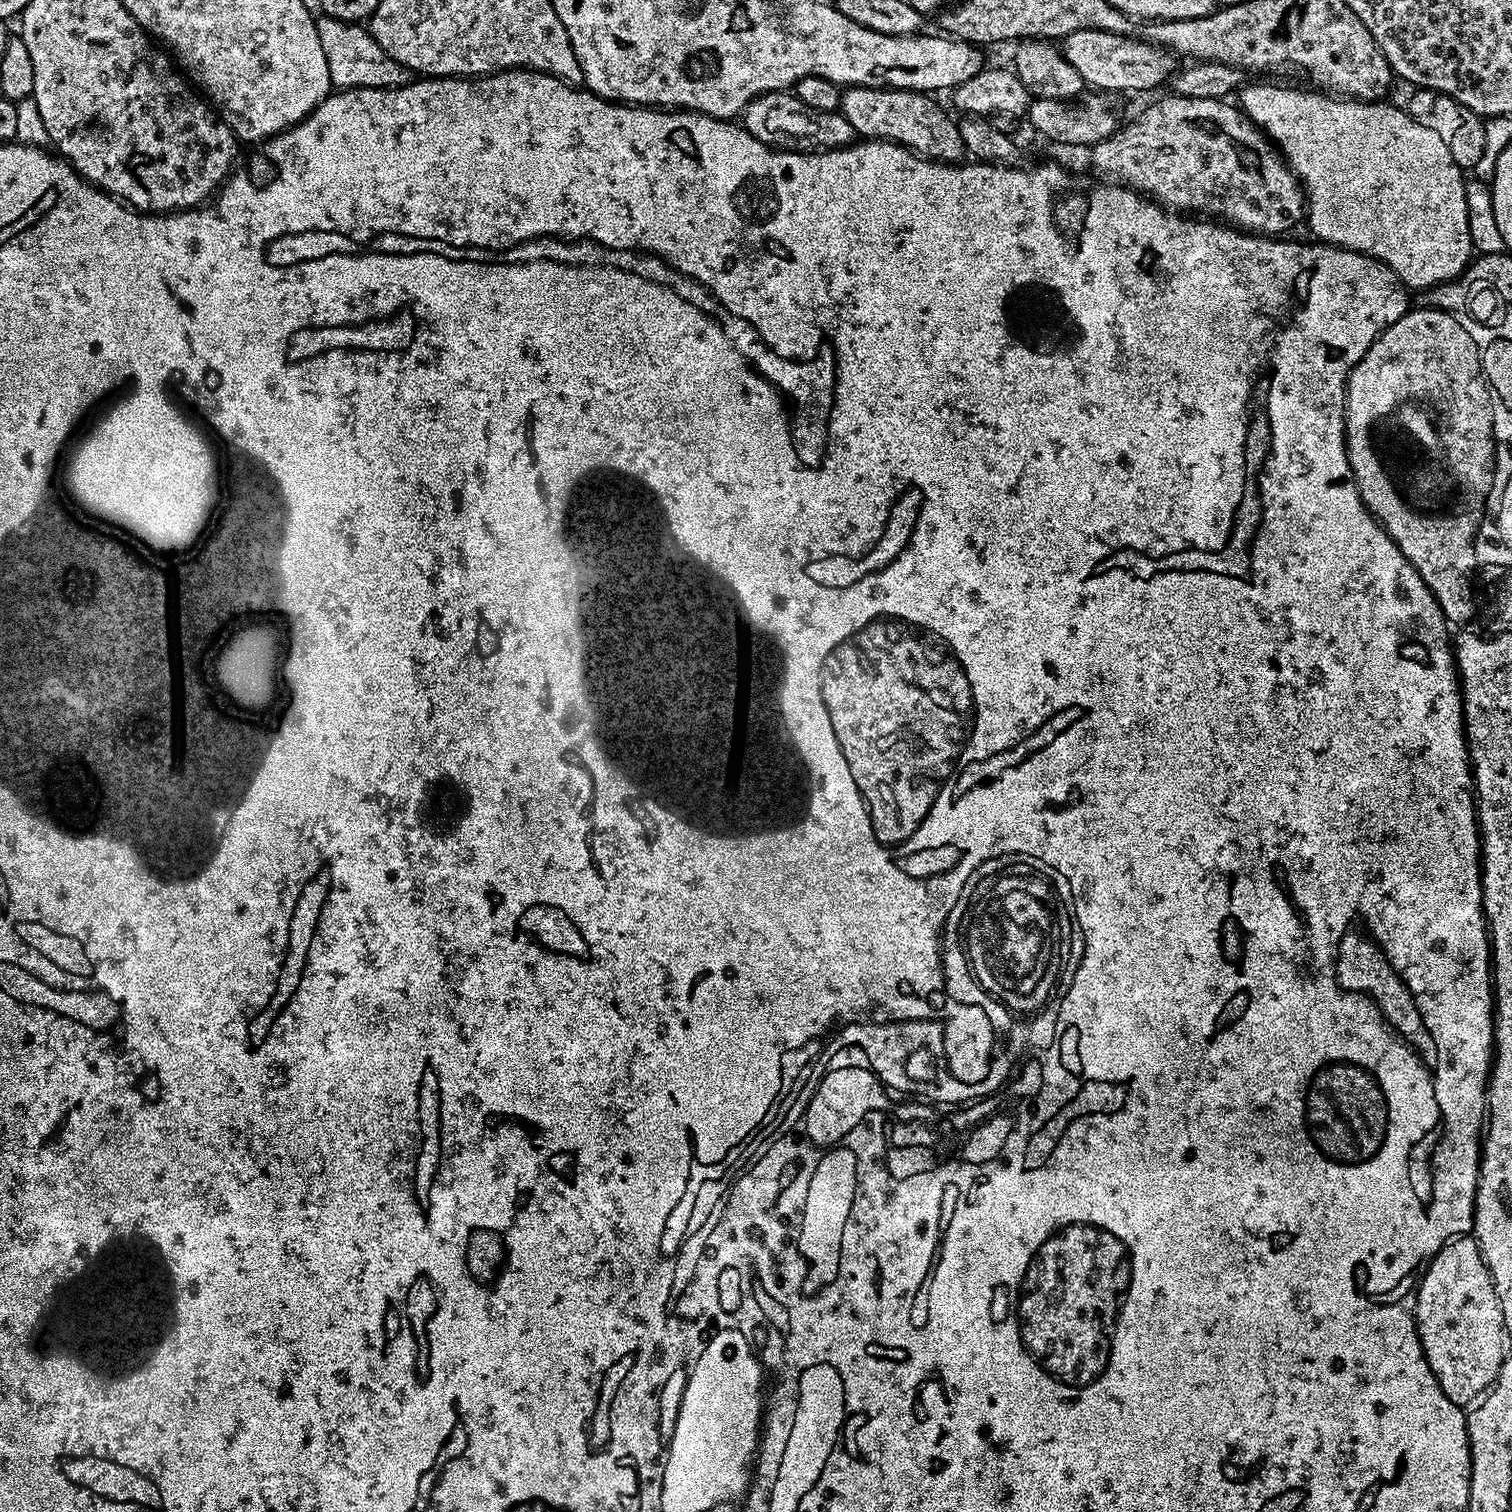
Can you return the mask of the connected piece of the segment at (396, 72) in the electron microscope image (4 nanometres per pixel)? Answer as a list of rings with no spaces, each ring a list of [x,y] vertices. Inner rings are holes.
[[[323,14],[316,16],[318,39],[322,42],[322,51],[326,53],[326,66],[330,66],[332,87],[345,88],[399,88],[401,84],[410,84],[414,79],[412,69],[399,64],[368,33],[367,27],[360,24],[347,24],[338,18]]]

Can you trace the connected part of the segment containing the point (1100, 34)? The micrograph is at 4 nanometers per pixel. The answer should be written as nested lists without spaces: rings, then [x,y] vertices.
[[[1078,30],[1065,36],[1062,51],[1066,62],[1070,62],[1070,66],[1082,74],[1085,85],[1104,94],[1148,92],[1159,84],[1167,85],[1172,73],[1178,68],[1177,57],[1166,49],[1148,44],[1135,35],[1110,34],[1106,30]]]

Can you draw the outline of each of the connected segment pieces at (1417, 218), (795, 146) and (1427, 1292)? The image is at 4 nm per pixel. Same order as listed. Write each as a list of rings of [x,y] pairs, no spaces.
[[[1252,84],[1241,87],[1238,92],[1239,107],[1245,116],[1254,121],[1264,130],[1269,140],[1280,149],[1281,156],[1292,167],[1296,177],[1304,186],[1306,197],[1306,225],[1313,232],[1315,239],[1322,244],[1333,244],[1336,248],[1345,248],[1351,252],[1360,252],[1363,256],[1370,256],[1373,260],[1380,260],[1396,273],[1397,281],[1408,288],[1423,290],[1435,288],[1438,284],[1446,284],[1461,276],[1474,256],[1474,249],[1470,242],[1470,222],[1466,214],[1466,183],[1465,173],[1455,164],[1449,147],[1442,140],[1441,135],[1417,123],[1408,115],[1403,107],[1395,108],[1389,102],[1369,102],[1351,98],[1337,98],[1319,90],[1303,92],[1300,88],[1279,88],[1276,84]]]
[[[792,90],[767,92],[751,100],[743,110],[742,127],[751,136],[758,138],[758,142],[762,142],[766,146],[782,152],[814,153],[830,148],[846,148],[857,139],[854,126],[850,126],[850,122],[846,122],[846,118],[839,110],[835,112],[819,112],[818,110],[814,110],[810,106],[806,106],[806,102],[802,102],[802,98],[798,98],[795,91]]]
[[[1453,1238],[1438,1250],[1438,1254],[1433,1260],[1429,1260],[1428,1267],[1424,1270],[1424,1275],[1421,1276],[1419,1285],[1415,1291],[1416,1294],[1416,1333],[1420,1339],[1420,1345],[1424,1351],[1426,1362],[1430,1366],[1430,1370],[1434,1374],[1434,1378],[1438,1382],[1438,1386],[1442,1390],[1442,1394],[1446,1394],[1446,1398],[1450,1398],[1450,1402],[1461,1406],[1471,1405],[1473,1402],[1479,1401],[1481,1397],[1487,1393],[1488,1389],[1496,1383],[1496,1376],[1500,1373],[1500,1367],[1504,1361],[1504,1355],[1510,1351],[1509,1345],[1506,1343],[1504,1335],[1504,1316],[1500,1313],[1500,1303],[1498,1302],[1498,1294],[1496,1287],[1492,1281],[1490,1270],[1486,1266],[1484,1256],[1480,1253],[1480,1245],[1472,1238]]]

